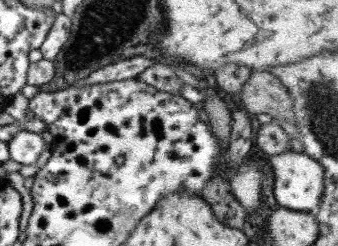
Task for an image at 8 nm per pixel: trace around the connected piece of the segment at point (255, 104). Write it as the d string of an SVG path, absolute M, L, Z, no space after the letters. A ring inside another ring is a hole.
M268 72L250 74L248 82L243 86L239 98L241 106L248 113L269 114L271 117L283 118L293 124L292 99L278 80L268 76Z

